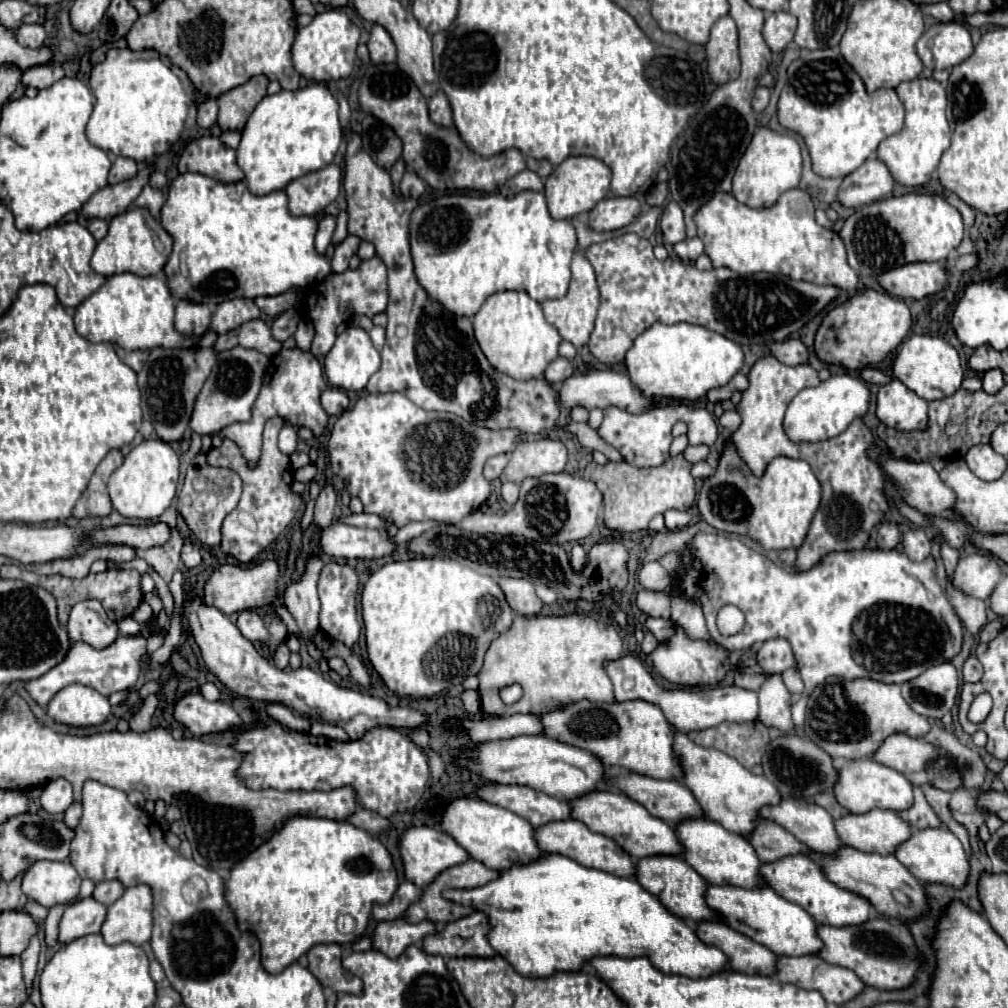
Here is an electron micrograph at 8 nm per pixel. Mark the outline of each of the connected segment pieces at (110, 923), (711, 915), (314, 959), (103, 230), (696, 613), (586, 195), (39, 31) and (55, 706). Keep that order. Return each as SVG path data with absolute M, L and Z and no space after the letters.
M135 885L109 905L107 919L101 927L101 935L107 945L119 945L129 941L143 945L151 939L153 927L153 893L149 885Z
M655 855L649 859L637 861L637 881L647 889L653 891L673 911L675 915L681 915L683 919L691 923L701 923L701 921L721 921L715 909L711 909L705 901L705 891L707 891L707 881L689 865L685 863L683 857L669 857L669 855Z
M337 943L327 945L315 945L309 953L309 971L317 975L323 987L331 987L337 993L351 993L361 995L363 993L363 981L343 969L341 965L341 947Z
M91 219L91 221L87 223L87 229L91 231L91 235L93 235L97 241L101 241L101 239L107 235L109 225L107 225L107 221L103 221L103 219Z
M677 595L671 601L671 621L675 625L685 627L687 635L693 639L711 639L705 627L705 617L699 603L687 599L685 595Z
M571 155L567 157L545 181L545 197L549 205L549 213L553 219L571 219L583 211L593 209L601 199L607 197L611 183L611 169L587 155Z
M33 23L33 25L25 25L17 29L17 43L23 47L41 47L47 39L47 31L43 25Z
M69 685L61 689L47 705L47 715L55 723L71 727L93 727L105 723L111 705L105 695L85 685Z

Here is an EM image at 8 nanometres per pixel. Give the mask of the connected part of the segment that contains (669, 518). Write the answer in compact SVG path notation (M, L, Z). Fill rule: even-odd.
M671 509L671 511L665 511L663 517L665 517L665 527L669 531L679 531L691 521L691 515L687 511L673 511Z

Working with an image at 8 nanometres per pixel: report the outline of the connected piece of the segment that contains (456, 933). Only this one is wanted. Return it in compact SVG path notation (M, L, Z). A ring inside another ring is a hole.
M475 911L473 915L467 915L459 921L447 923L445 929L437 935L429 935L425 937L425 951L431 955L443 955L443 957L495 957L497 951L489 945L489 935L491 931L491 923L489 917L481 911Z

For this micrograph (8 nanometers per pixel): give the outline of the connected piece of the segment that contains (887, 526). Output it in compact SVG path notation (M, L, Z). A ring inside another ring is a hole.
M881 523L877 531L877 547L879 549L895 549L901 541L901 533L895 523Z

